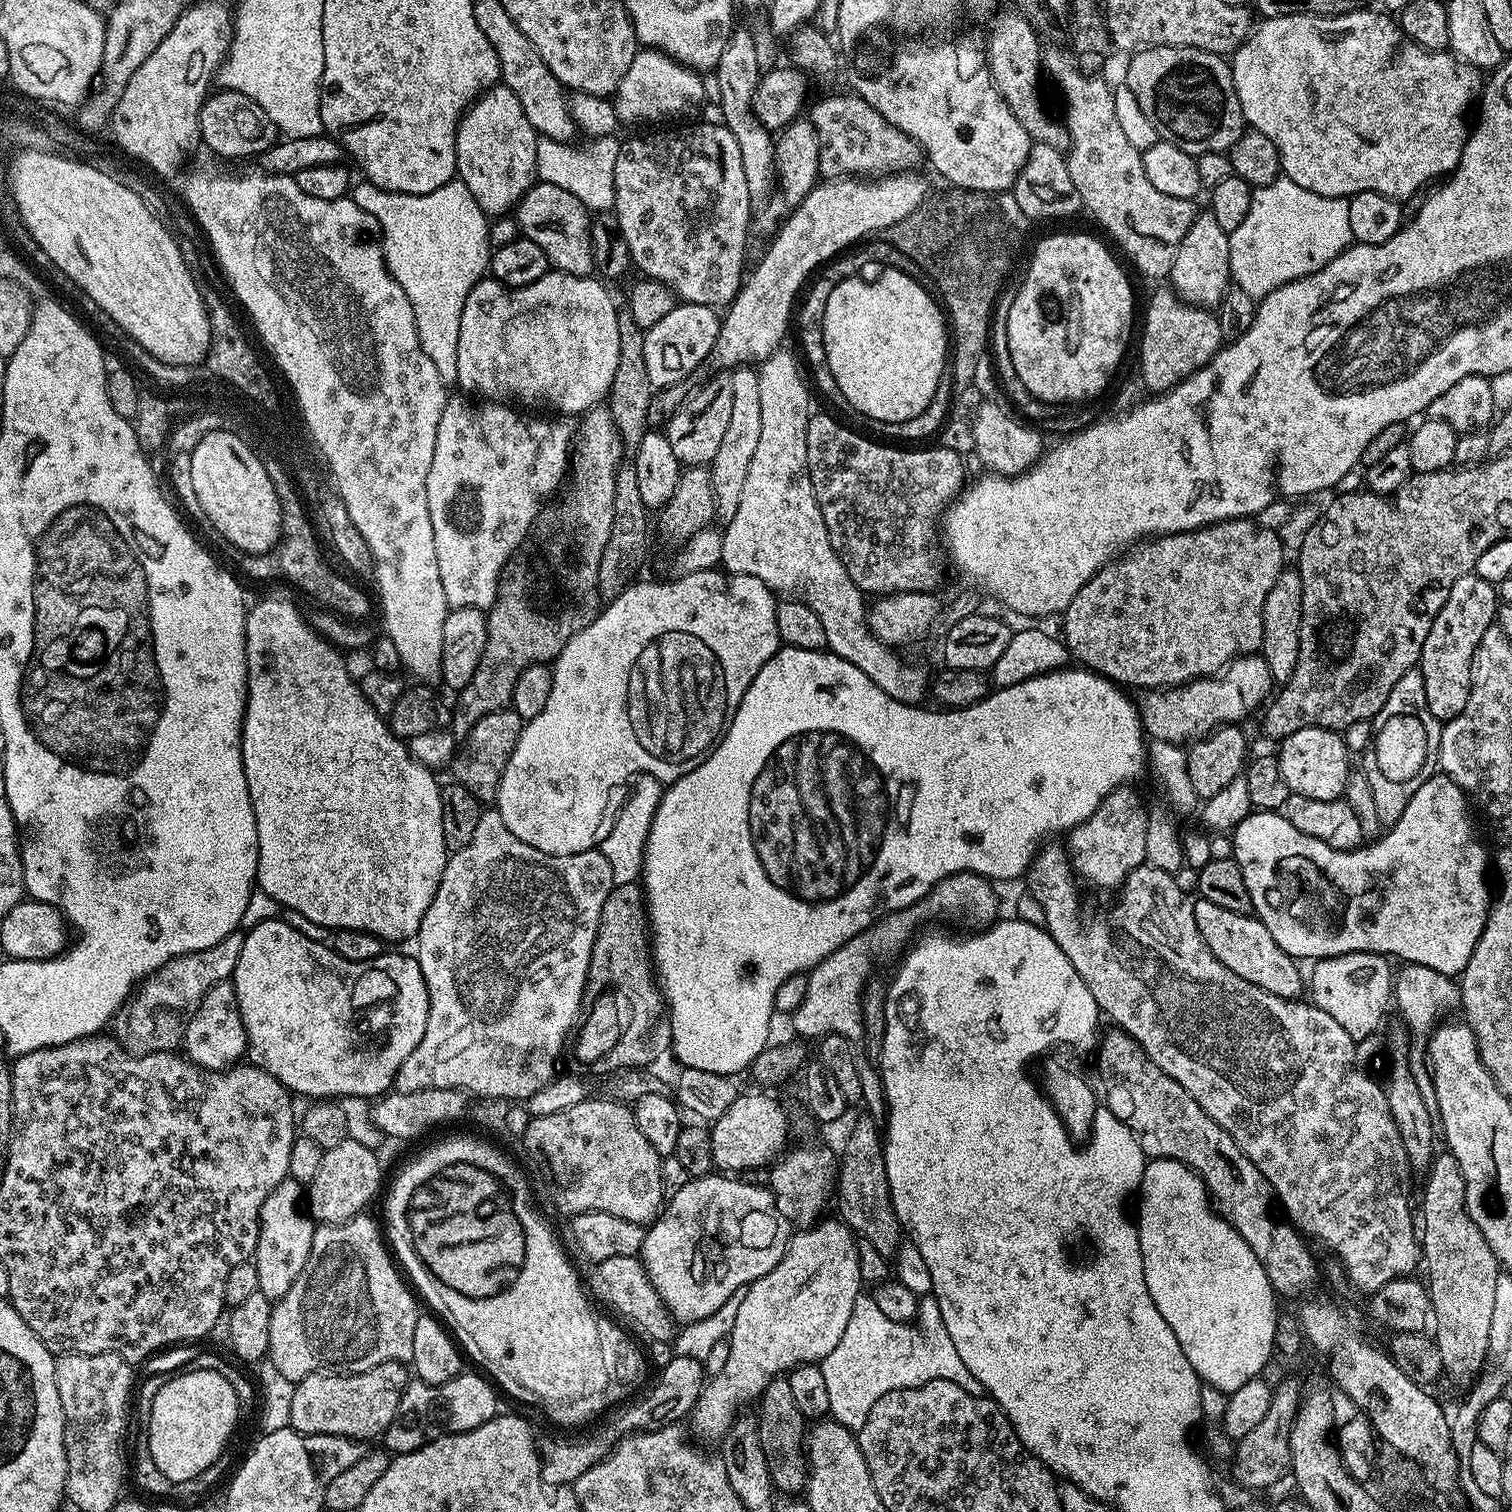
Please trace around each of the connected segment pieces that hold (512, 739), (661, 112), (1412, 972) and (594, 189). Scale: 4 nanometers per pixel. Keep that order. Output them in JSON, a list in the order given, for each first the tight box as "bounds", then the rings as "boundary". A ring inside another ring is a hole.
[{"bounds":[451,706,525,801],"boundary":[[[511,706],[502,710],[494,710],[486,714],[486,718],[478,718],[478,722],[474,722],[468,735],[463,737],[462,743],[457,747],[456,754],[452,758],[451,779],[455,783],[466,786],[466,790],[470,790],[470,794],[474,794],[476,800],[495,801],[502,770],[506,766],[508,755],[512,753],[512,748],[516,745],[516,739],[520,737],[525,723]]]},{"bounds":[614,47,703,126],"boundary":[[[641,47],[634,54],[634,62],[630,62],[630,70],[622,76],[622,82],[618,84],[614,93],[616,105],[616,117],[621,125],[627,124],[652,124],[648,126],[660,126],[663,120],[676,122],[679,116],[688,116],[699,105],[703,105],[703,75],[697,69],[688,68],[685,64],[679,64],[673,56],[667,56],[657,48]]]},{"bounds":[1393,963,1459,1124],"boundary":[[[1405,963],[1401,968],[1403,969],[1397,971],[1393,981],[1394,1004],[1395,1007],[1398,1006],[1403,1018],[1407,1021],[1404,1022],[1413,1034],[1409,1056],[1411,1076],[1418,1085],[1418,1090],[1432,1122],[1436,1124],[1439,1123],[1441,1112],[1438,1110],[1437,1094],[1434,1093],[1433,1080],[1426,1063],[1427,1045],[1425,1042],[1427,1041],[1427,1034],[1435,1025],[1434,1020],[1440,1014],[1448,1011],[1453,1005],[1456,1006],[1459,1003],[1459,987],[1451,977],[1440,974],[1440,972],[1432,970],[1428,966]]]},{"bounds":[536,135,621,214],"boundary":[[[615,135],[597,136],[585,148],[575,148],[572,142],[540,138],[536,141],[536,174],[545,184],[570,190],[578,202],[596,214],[615,209],[614,162],[618,158],[621,141]]]}]

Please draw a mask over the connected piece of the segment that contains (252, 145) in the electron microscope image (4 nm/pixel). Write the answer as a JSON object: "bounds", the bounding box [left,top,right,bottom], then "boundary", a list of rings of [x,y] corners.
{"bounds":[200,90,278,160],"boundary":[[[216,90],[200,107],[200,138],[205,149],[208,147],[228,160],[240,160],[243,156],[256,158],[260,153],[268,151],[277,143],[278,133],[276,124],[270,122],[266,110],[262,110],[258,102],[246,98],[246,94],[241,92]]]}

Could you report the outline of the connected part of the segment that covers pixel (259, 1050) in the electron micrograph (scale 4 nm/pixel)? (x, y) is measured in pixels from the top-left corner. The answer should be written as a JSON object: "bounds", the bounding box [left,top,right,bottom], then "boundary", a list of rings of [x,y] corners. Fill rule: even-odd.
{"bounds":[230,918,428,1101],"boundary":[[[281,918],[262,922],[258,926],[247,929],[243,935],[242,950],[238,954],[238,962],[234,966],[230,983],[234,986],[234,994],[238,998],[242,1022],[248,1035],[251,1059],[259,1067],[266,1069],[274,1078],[278,1078],[278,1082],[282,1082],[282,1086],[286,1086],[288,1091],[297,1097],[312,1096],[308,1098],[317,1101],[345,1096],[379,1098],[385,1095],[395,1085],[396,1075],[402,1062],[406,1062],[406,1058],[410,1058],[410,1054],[414,1054],[414,1046],[418,1046],[418,1042],[422,1042],[422,1034],[426,1034],[428,991],[426,982],[422,978],[420,963],[411,955],[399,956],[392,950],[385,951],[384,955],[370,958],[366,962],[350,962],[339,956],[327,943],[311,940],[306,934],[300,933],[294,926],[288,925]]]}

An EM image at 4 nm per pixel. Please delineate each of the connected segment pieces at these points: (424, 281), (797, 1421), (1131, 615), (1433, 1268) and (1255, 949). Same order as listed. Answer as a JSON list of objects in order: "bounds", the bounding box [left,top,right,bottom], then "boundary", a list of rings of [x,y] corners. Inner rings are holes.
[{"bounds":[352,178,490,386],"boundary":[[[458,178],[426,195],[386,192],[368,181],[362,180],[359,183],[357,187],[353,187],[352,199],[362,210],[374,214],[374,218],[379,222],[384,261],[387,262],[388,272],[400,283],[402,290],[406,290],[410,306],[414,306],[414,318],[422,350],[426,350],[426,358],[434,362],[434,367],[438,369],[438,378],[442,378],[446,386],[455,385],[462,310],[472,287],[485,279],[490,268],[489,217],[478,206],[466,184]]]},{"bounds":[758,1378,810,1494],"boundary":[[[786,1378],[773,1380],[768,1391],[758,1401],[758,1423],[762,1438],[762,1451],[766,1454],[766,1466],[770,1470],[773,1485],[784,1494],[800,1494],[808,1487],[810,1469],[806,1451],[806,1417],[794,1402],[790,1382]]]},{"bounds":[1062,519,1286,690],"boundary":[[[1255,519],[1221,520],[1218,524],[1208,524],[1205,528],[1195,528],[1192,532],[1170,532],[1167,536],[1157,536],[1133,547],[1127,554],[1121,555],[1115,562],[1107,564],[1074,594],[1074,602],[1062,613],[1064,634],[1062,641],[1068,649],[1071,659],[1077,665],[1083,666],[1098,675],[1106,677],[1113,684],[1125,689],[1160,690],[1175,688],[1188,684],[1192,680],[1211,678],[1224,671],[1238,656],[1246,656],[1260,652],[1262,642],[1262,606],[1266,606],[1266,594],[1270,594],[1270,586],[1285,571],[1286,551],[1279,534],[1274,529],[1264,529]]]},{"bounds":[1422,1150,1502,1380],"boundary":[[[1444,1150],[1433,1159],[1427,1171],[1428,1181],[1424,1184],[1424,1228],[1422,1224],[1422,1264],[1428,1267],[1426,1287],[1431,1300],[1430,1320],[1436,1323],[1434,1339],[1438,1354],[1442,1354],[1445,1373],[1456,1380],[1468,1380],[1480,1368],[1480,1363],[1488,1360],[1490,1342],[1490,1321],[1494,1314],[1494,1289],[1502,1275],[1502,1265],[1494,1258],[1494,1250],[1482,1238],[1482,1230],[1474,1226],[1467,1206],[1466,1182],[1462,1178],[1462,1166]]]},{"bounds":[1194,899,1306,999],"boundary":[[[1197,899],[1194,903],[1194,922],[1198,926],[1198,934],[1202,934],[1202,942],[1206,942],[1206,946],[1210,946],[1210,954],[1214,954],[1214,958],[1218,958],[1218,962],[1222,962],[1222,966],[1226,966],[1226,970],[1238,974],[1238,978],[1246,978],[1246,982],[1254,982],[1254,986],[1258,986],[1270,994],[1278,994],[1278,998],[1301,999],[1300,991],[1303,988],[1305,991],[1306,988],[1305,977],[1304,980],[1300,977],[1301,965],[1290,954],[1286,954],[1286,950],[1282,950],[1282,946],[1278,946],[1278,942],[1274,942],[1270,930],[1266,930],[1264,923],[1256,919],[1255,915],[1238,914],[1234,910],[1225,910],[1223,906],[1217,906],[1209,900]]]}]

